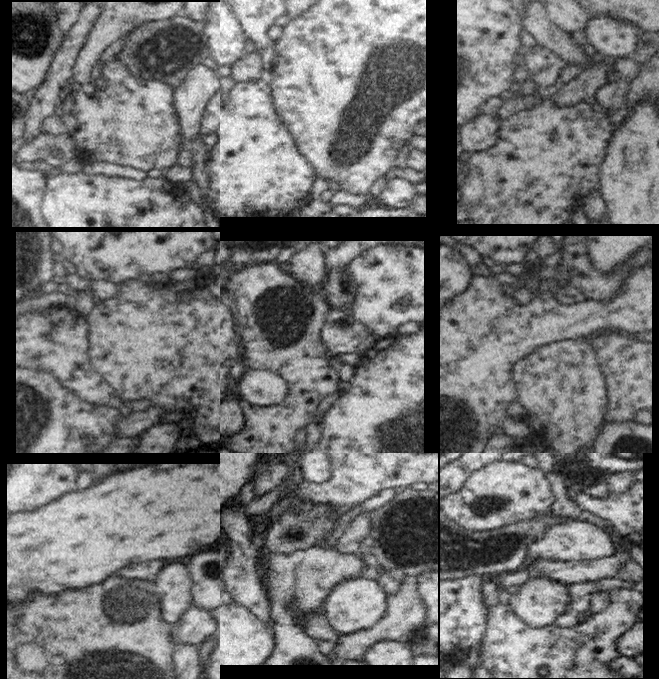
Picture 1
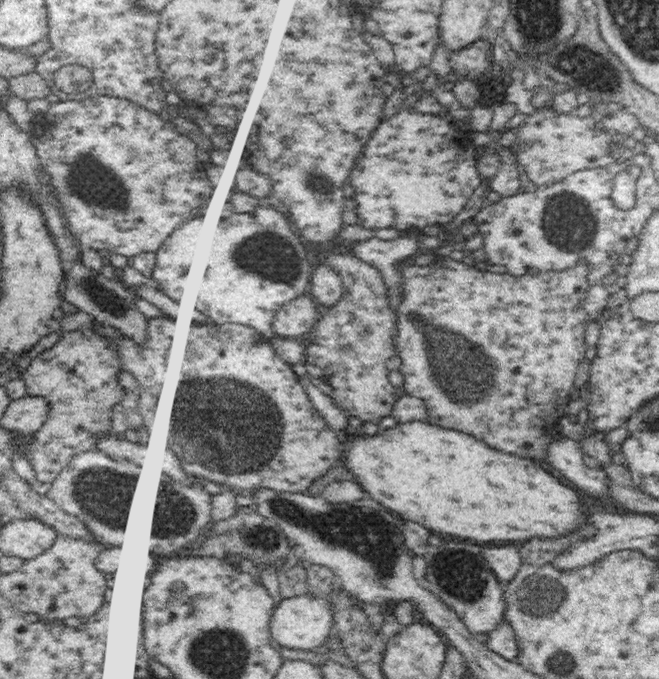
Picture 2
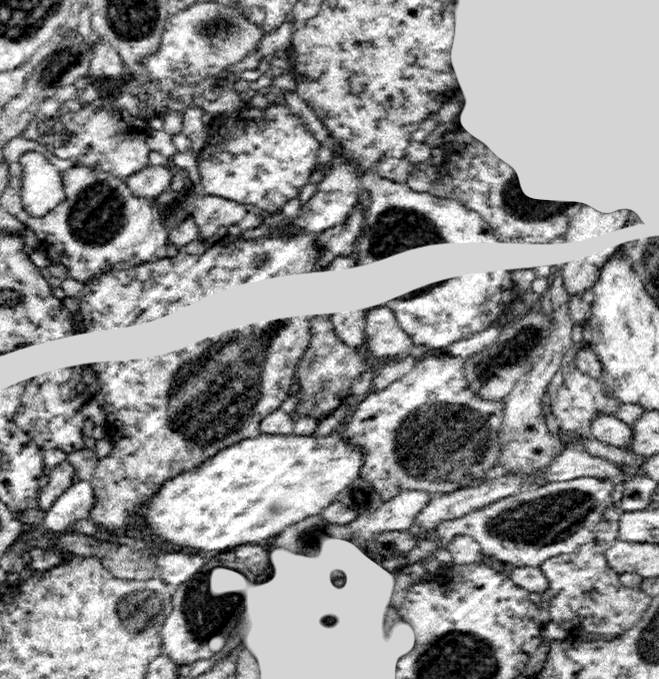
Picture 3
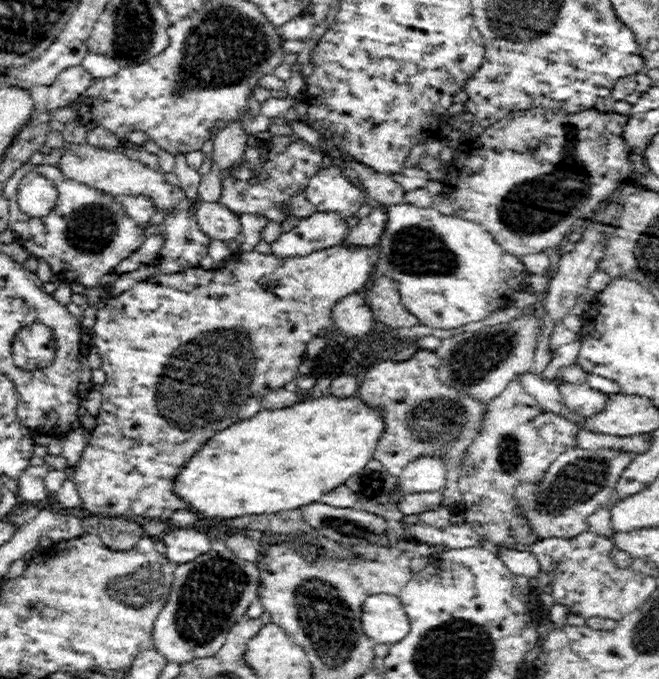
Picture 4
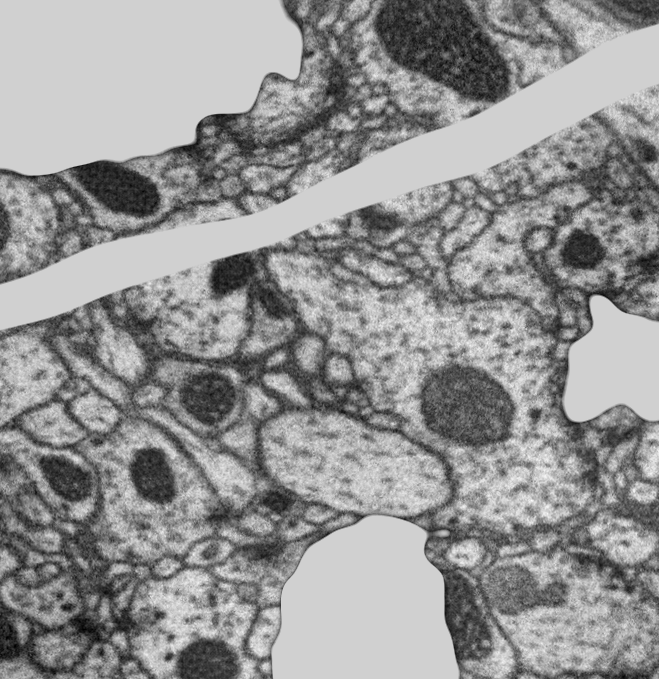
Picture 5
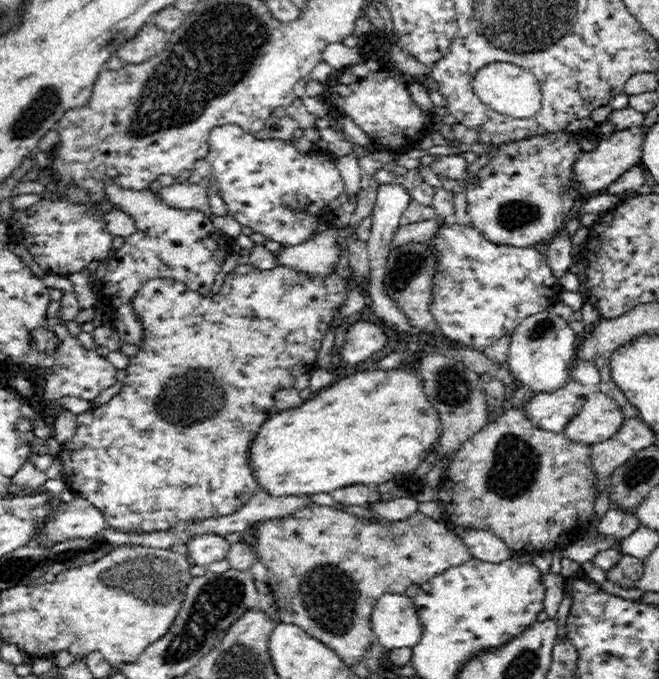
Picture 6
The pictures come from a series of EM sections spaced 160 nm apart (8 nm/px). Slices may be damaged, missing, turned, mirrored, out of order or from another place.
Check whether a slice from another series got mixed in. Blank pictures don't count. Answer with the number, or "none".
none

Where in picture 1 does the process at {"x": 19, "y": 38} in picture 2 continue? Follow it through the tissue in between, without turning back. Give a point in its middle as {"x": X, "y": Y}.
{"x": 614, "y": 38}

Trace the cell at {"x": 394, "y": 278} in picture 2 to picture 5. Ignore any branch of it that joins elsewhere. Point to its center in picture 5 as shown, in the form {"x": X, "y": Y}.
{"x": 475, "y": 218}

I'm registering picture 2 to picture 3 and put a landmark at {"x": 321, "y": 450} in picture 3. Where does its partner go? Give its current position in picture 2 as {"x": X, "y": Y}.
{"x": 353, "y": 433}

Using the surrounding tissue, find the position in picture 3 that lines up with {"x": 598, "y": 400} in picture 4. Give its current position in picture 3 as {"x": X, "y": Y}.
{"x": 603, "y": 424}

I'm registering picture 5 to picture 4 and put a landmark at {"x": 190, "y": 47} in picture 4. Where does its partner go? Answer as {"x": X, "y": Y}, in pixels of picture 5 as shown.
{"x": 459, "y": 24}

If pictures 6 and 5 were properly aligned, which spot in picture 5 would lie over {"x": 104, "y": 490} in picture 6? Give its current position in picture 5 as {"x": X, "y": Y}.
{"x": 558, "y": 499}

